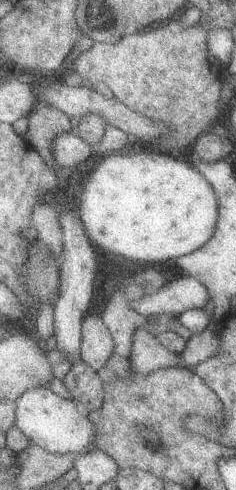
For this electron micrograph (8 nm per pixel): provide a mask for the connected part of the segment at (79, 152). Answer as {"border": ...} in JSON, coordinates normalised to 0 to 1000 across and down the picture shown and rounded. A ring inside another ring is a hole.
{"border":[[[267,271],[258,280],[242,280],[233,288],[233,316],[242,316],[242,337],[250,341],[335,341],[343,333],[360,333],[386,316],[403,316],[403,304],[386,292],[369,292],[369,284],[301,271]]]}

